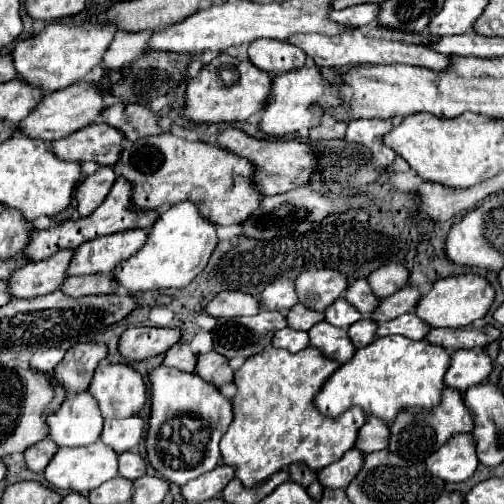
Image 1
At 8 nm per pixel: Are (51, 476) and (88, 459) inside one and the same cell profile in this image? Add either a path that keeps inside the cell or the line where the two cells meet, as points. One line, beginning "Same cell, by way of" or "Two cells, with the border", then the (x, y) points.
Same cell, by way of (77, 458)

